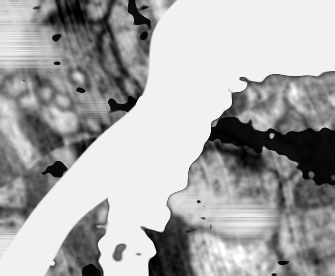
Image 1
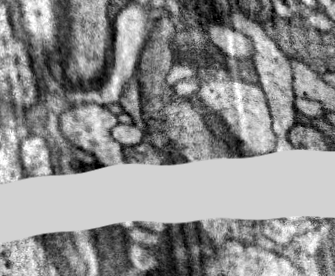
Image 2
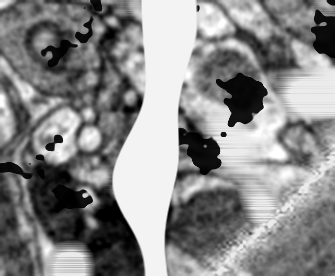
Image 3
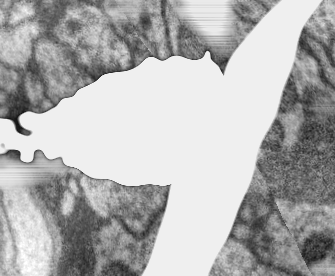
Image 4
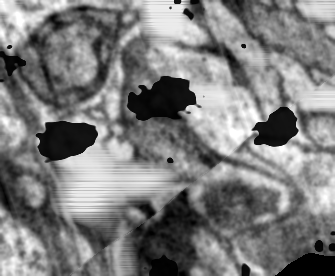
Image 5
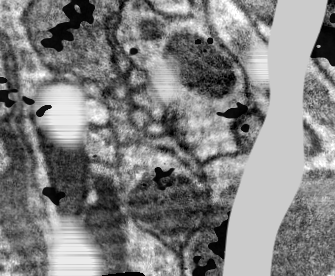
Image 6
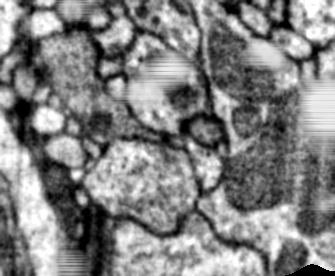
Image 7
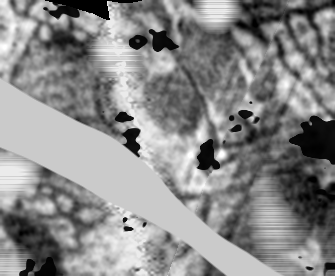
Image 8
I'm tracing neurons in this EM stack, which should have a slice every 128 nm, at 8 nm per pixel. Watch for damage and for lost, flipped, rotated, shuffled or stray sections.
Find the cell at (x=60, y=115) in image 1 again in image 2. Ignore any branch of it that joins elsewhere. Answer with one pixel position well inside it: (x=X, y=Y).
(x=128, y=135)

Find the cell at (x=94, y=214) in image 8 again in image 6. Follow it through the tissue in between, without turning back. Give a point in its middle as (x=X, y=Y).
(x=142, y=120)

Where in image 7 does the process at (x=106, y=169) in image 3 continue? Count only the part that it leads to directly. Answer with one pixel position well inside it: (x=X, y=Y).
(x=67, y=151)

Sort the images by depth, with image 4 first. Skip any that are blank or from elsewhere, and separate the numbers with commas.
4, 7, 1, 8, 6, 3, 5, 2

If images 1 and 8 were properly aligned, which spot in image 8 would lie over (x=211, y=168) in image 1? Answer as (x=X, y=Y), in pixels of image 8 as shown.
(x=99, y=229)

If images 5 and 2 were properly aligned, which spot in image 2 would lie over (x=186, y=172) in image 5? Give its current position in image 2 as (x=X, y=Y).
(x=183, y=150)

